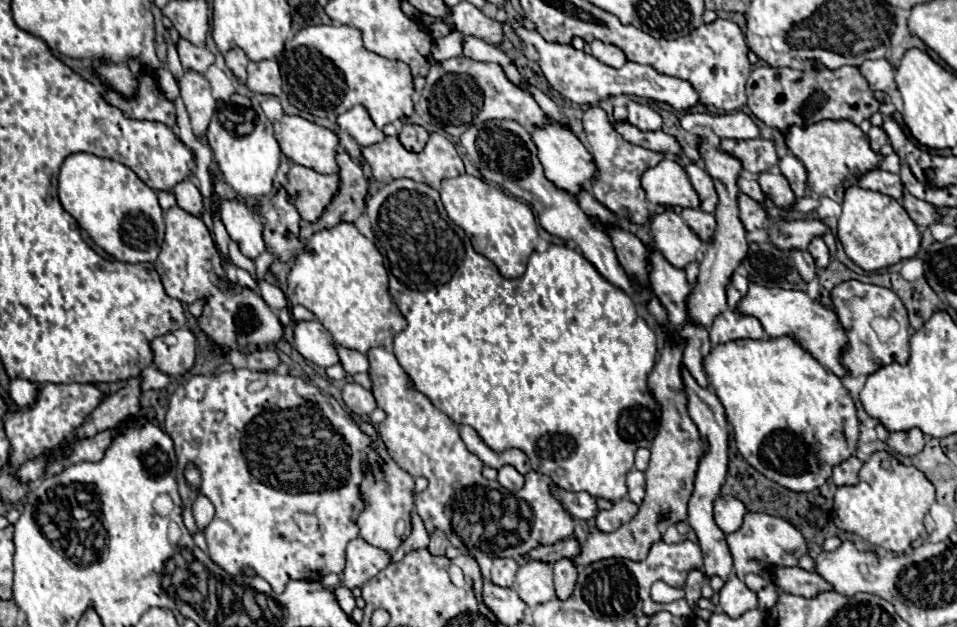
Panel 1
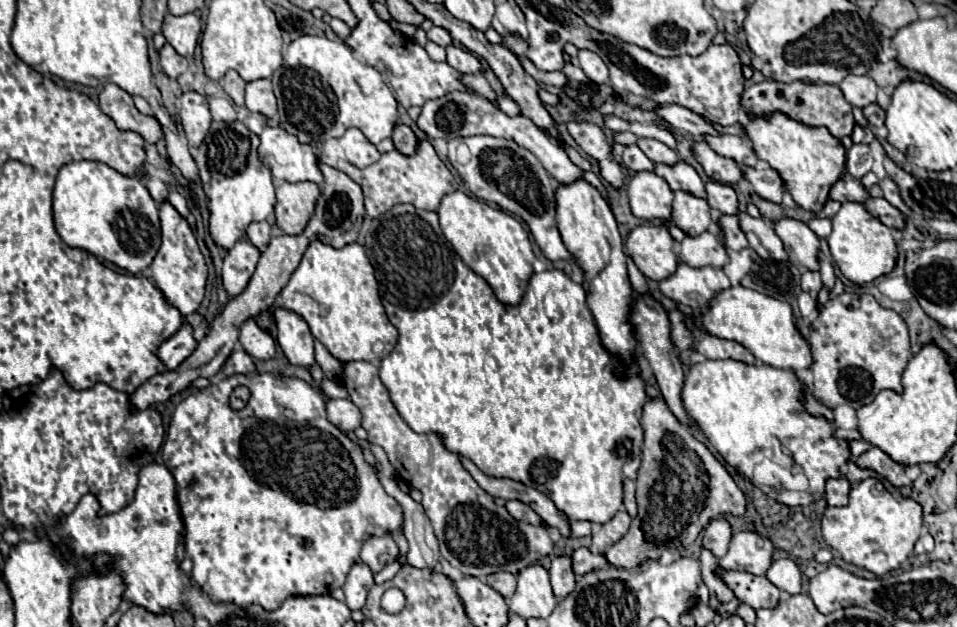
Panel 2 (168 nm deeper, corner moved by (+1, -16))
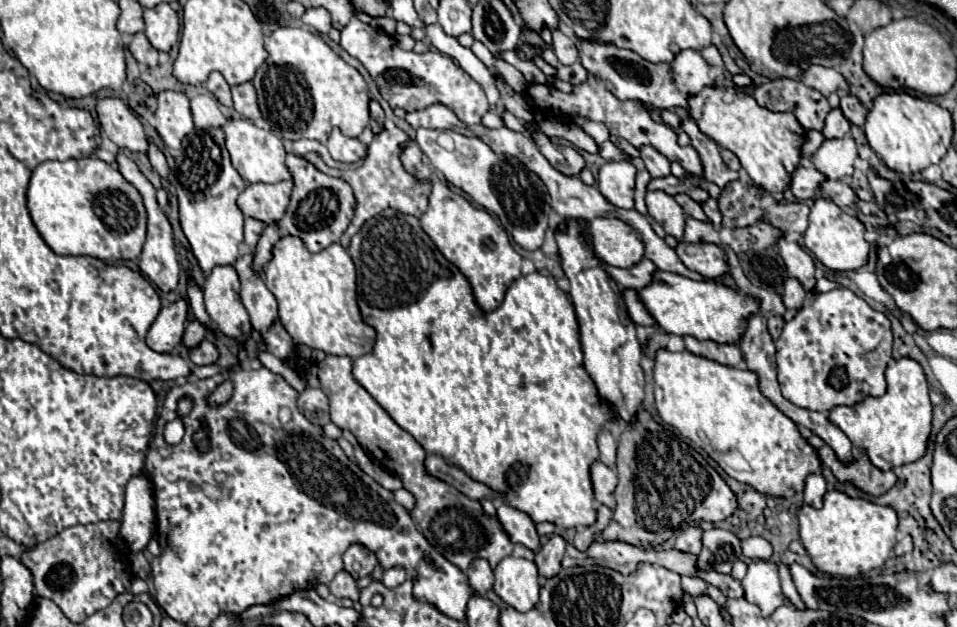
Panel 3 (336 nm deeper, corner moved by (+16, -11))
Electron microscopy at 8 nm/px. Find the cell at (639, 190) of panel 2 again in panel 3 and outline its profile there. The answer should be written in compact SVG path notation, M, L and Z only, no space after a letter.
M610 161L600 167L600 193L620 209L634 207L634 183L636 167L628 161Z

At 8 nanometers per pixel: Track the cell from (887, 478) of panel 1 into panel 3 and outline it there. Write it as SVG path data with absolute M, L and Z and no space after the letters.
M832 489L824 495L822 509L802 505L798 511L798 523L800 523L800 539L806 551L810 553L812 561L816 563L816 567L828 575L842 575L842 577L856 577L870 569L882 567L886 559L892 555L898 533L898 515L896 511L892 511L892 507L876 505L864 497L850 497L838 489Z

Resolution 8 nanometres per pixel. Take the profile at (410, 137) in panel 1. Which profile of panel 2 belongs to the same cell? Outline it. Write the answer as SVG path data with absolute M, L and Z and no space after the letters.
M397 122L395 128L393 128L393 144L399 152L403 154L411 154L415 152L415 144L417 144L417 138L413 134L413 130L409 126L405 126L403 122Z

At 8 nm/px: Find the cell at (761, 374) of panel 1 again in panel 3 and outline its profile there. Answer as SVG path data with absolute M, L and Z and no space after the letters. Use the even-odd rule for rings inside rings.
M660 349L654 367L654 397L660 417L684 437L702 447L730 477L752 485L756 491L774 497L792 497L804 489L810 473L822 473L818 449L814 449L788 419L760 391L754 371L742 371L694 355ZM740 451L752 465L752 473L738 473L724 463L724 455Z

